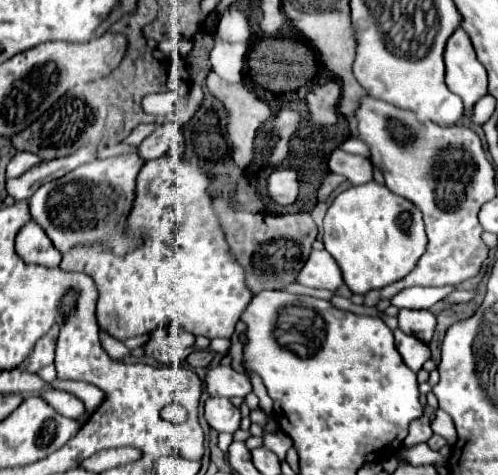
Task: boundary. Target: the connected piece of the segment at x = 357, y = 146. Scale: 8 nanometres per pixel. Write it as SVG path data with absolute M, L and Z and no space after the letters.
M347 139L347 141L341 145L341 149L347 151L347 153L355 153L355 155L369 157L369 147L367 147L361 139Z

